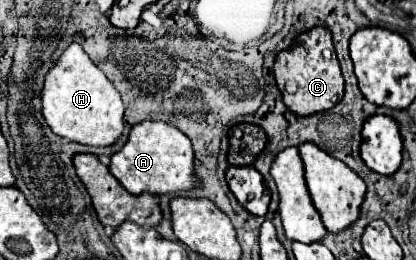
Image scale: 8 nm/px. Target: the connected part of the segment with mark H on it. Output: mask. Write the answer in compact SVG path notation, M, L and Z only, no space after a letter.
M72 43L46 75L42 91L42 115L52 133L92 147L114 145L124 133L124 103L112 81L92 63L78 43Z

